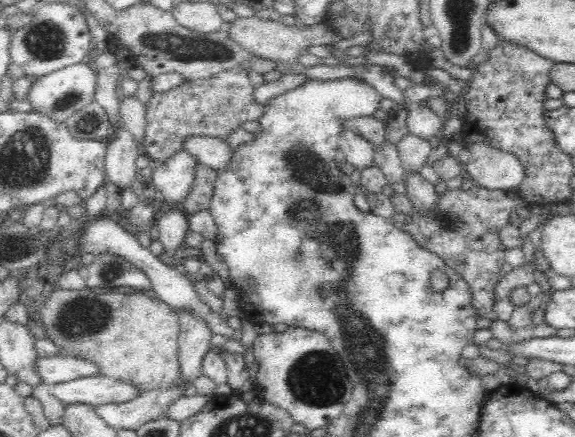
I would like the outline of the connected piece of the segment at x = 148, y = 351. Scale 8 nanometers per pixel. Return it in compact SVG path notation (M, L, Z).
M100 287L89 290L55 289L41 309L39 323L45 329L47 338L63 348L65 354L93 360L104 371L103 376L133 382L145 390L165 388L177 384L182 374L179 361L180 324L177 312L169 304L149 298L145 292L120 294Z

